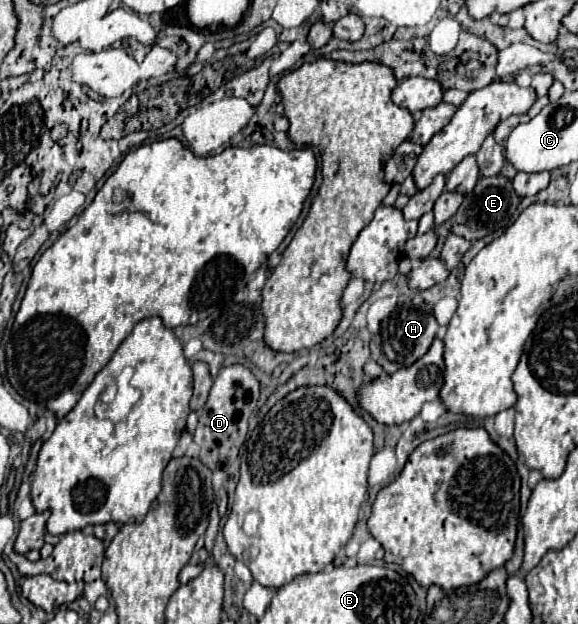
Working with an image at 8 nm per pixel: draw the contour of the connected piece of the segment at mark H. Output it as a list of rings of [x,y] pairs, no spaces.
[[[411,300],[397,304],[397,308],[381,322],[381,330],[371,340],[371,358],[377,364],[381,364],[381,368],[387,374],[393,374],[399,368],[411,366],[413,362],[417,362],[429,350],[437,330],[439,330],[439,324],[431,312],[431,304],[427,302],[415,304]]]

